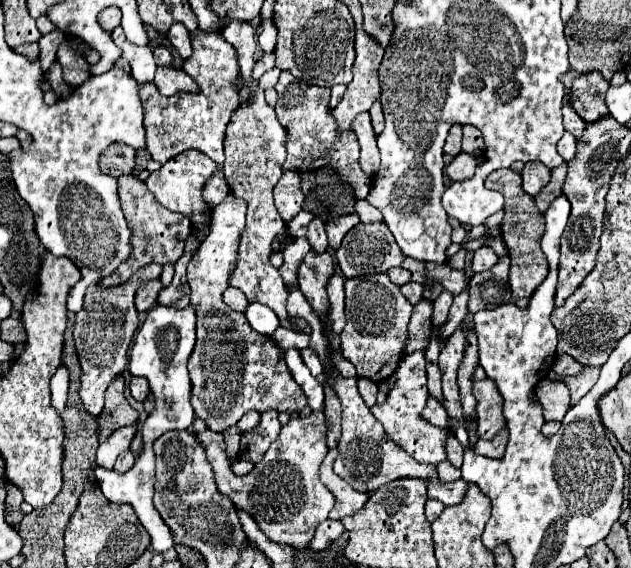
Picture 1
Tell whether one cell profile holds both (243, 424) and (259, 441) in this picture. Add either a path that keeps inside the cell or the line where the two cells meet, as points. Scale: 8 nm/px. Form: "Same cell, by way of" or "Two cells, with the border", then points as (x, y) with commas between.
Two cells, with the border (242, 432), (250, 431), (250, 429), (254, 429), (254, 427), (257, 427), (261, 421), (261, 414)

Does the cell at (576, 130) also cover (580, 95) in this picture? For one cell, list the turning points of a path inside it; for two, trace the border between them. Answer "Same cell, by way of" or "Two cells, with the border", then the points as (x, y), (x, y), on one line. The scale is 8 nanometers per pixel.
Two cells, with the border (568, 97), (571, 106), (578, 112), (578, 115), (580, 115), (580, 117), (582, 117), (582, 119), (584, 119), (584, 121), (586, 122)

